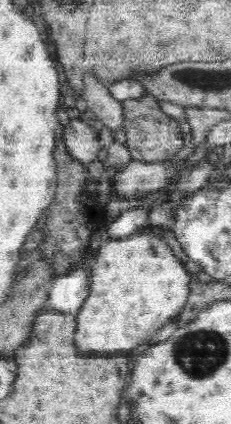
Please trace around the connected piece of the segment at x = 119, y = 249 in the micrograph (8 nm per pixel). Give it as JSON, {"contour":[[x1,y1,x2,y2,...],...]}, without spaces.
{"contour":[[148,231,131,235,126,239,112,240,100,246,94,252,89,263,88,283,89,295,82,303,78,313,78,329,74,337,74,347,78,353,112,353,134,349,150,340,150,337,164,327,174,315,179,315,189,296,189,273,184,264,174,254,164,239,152,236]]}

